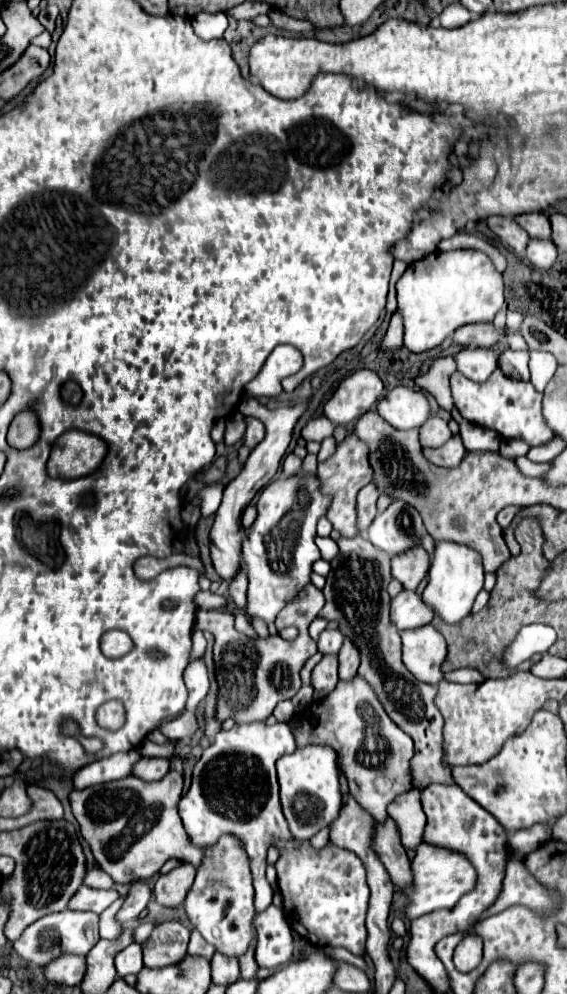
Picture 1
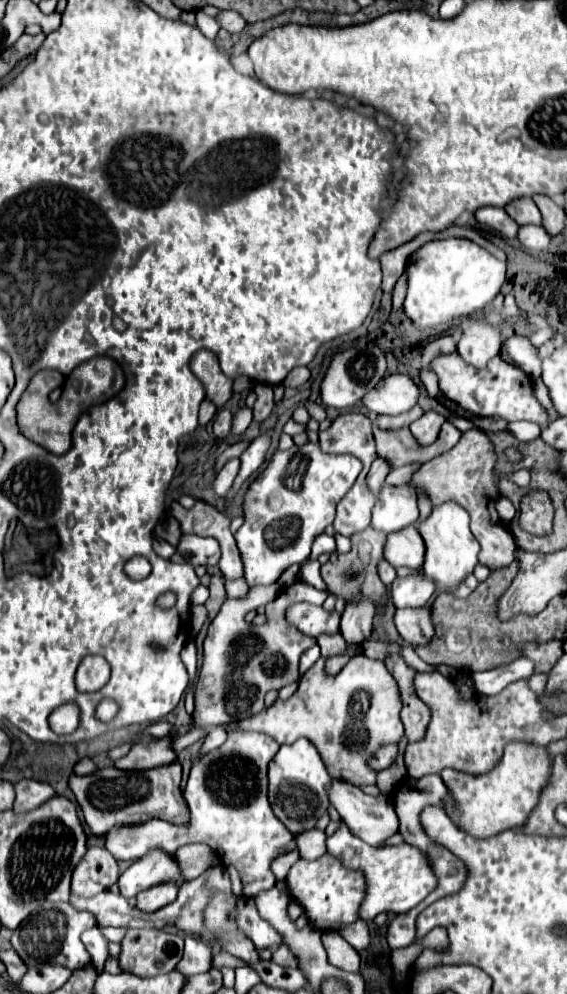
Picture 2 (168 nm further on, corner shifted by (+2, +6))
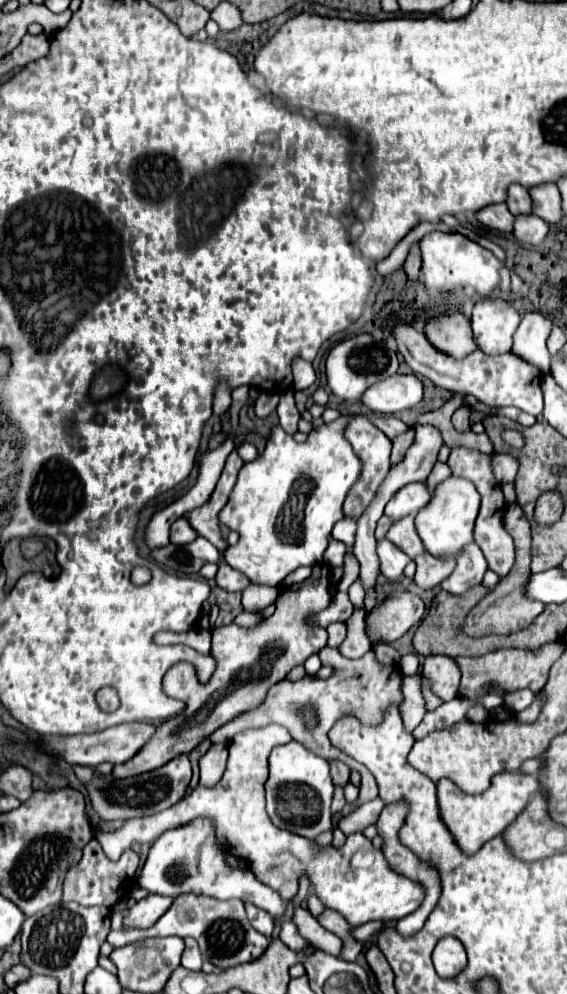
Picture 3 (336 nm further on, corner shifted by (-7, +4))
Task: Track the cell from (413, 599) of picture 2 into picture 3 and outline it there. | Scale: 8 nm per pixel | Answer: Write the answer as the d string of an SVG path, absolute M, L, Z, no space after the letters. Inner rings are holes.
M422 554L420 558L414 560L416 562L416 576L414 582L418 588L422 590L432 590L438 588L442 580L446 580L452 570L454 570L454 562L440 562L438 558L434 558L432 554Z

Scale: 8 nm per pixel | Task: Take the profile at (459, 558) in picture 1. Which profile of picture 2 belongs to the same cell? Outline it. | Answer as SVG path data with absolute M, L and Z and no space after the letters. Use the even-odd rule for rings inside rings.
M443 502L441 506L435 506L433 512L419 522L419 534L425 540L425 576L437 582L437 588L443 592L451 592L463 580L473 568L477 566L477 554L479 554L479 542L475 540L473 532L469 530L469 514L465 508L459 508L459 504Z

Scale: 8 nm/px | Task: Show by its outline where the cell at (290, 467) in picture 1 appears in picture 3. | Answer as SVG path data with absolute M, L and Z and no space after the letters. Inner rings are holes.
M284 392L280 396L278 416L280 416L280 426L284 428L284 432L290 436L296 434L296 424L300 420L300 414L298 414L296 404L294 404L294 392Z

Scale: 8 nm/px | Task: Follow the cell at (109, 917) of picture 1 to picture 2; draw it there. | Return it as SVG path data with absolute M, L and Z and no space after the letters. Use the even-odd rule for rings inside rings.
M95 926L95 928L87 930L87 932L81 936L81 940L83 940L85 948L89 950L91 958L95 960L95 968L99 968L99 974L101 974L103 964L105 964L105 960L107 960L107 956L109 956L109 952L107 952L107 940L105 940L103 934L101 934L101 926Z

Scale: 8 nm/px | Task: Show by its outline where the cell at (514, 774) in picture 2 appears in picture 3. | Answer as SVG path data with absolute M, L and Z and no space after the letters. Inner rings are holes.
M522 770L500 772L492 778L492 784L482 794L464 794L452 780L442 778L438 782L438 798L440 798L440 812L444 814L444 824L452 834L456 834L456 842L466 854L474 854L484 846L484 842L500 836L526 808L530 796L540 788L540 778L536 774L524 774Z

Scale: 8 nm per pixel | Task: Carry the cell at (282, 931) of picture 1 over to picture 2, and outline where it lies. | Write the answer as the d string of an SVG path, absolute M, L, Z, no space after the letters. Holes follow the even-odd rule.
M239 898L239 926L243 932L253 940L255 948L273 948L281 944L281 936L275 928L271 928L269 922L265 922L259 912L255 910L253 900L243 900Z

